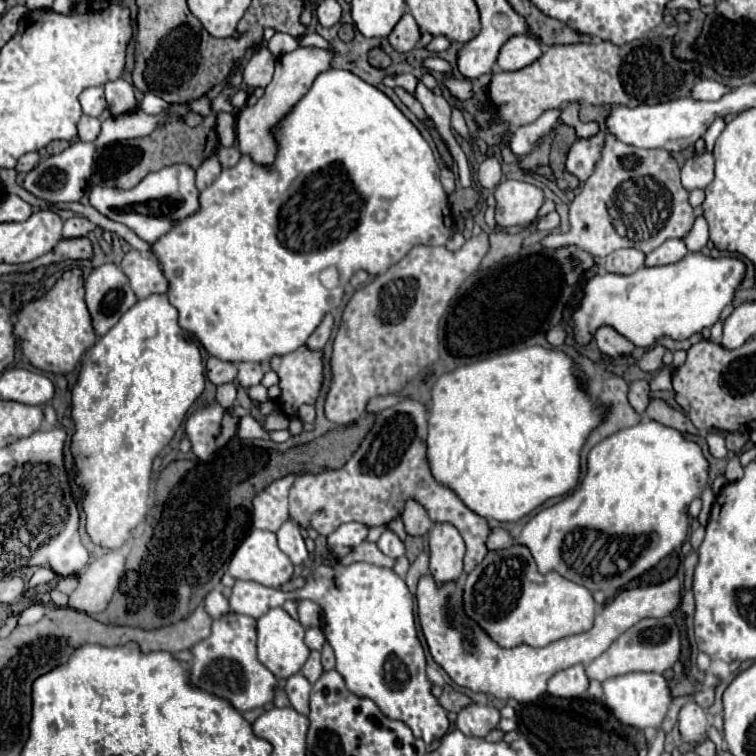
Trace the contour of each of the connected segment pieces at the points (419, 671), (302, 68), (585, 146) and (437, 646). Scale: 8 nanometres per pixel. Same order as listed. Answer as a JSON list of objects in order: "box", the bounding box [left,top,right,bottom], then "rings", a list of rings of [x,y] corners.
[{"box":[290,552,448,744],"rings":[[[332,552],[316,554],[310,564],[312,574],[306,584],[290,594],[294,600],[314,600],[324,612],[322,630],[336,654],[336,670],[344,676],[346,688],[356,696],[366,696],[394,720],[402,720],[426,744],[440,740],[448,732],[446,710],[430,694],[426,678],[426,656],[416,636],[414,604],[406,582],[388,568],[368,562],[342,566]]]},{"box":[236,46,334,164],"rings":[[[318,46],[296,48],[294,52],[288,52],[278,58],[272,82],[266,86],[264,96],[256,102],[256,106],[246,106],[238,112],[236,140],[238,140],[238,148],[242,154],[252,156],[252,160],[256,160],[258,164],[270,164],[274,160],[276,142],[272,140],[270,128],[276,126],[276,120],[280,120],[280,116],[286,116],[292,110],[292,104],[296,104],[296,100],[300,100],[300,96],[304,96],[304,92],[308,92],[308,88],[312,86],[312,80],[320,72],[330,70],[332,58],[334,58],[332,50],[318,48]]]},{"box":[566,132,604,182],"rings":[[[604,132],[588,140],[578,140],[568,152],[566,170],[578,176],[582,182],[592,174],[594,162],[600,158],[600,144],[604,144]]]},{"box":[416,574,682,702],"rings":[[[430,574],[422,576],[418,582],[416,602],[418,620],[422,634],[428,642],[428,650],[434,662],[440,664],[458,686],[468,686],[472,692],[492,694],[500,700],[514,698],[518,702],[532,702],[546,692],[546,682],[550,676],[574,664],[590,664],[596,656],[600,656],[600,652],[608,648],[608,644],[612,644],[612,640],[624,634],[632,624],[644,618],[662,618],[672,614],[672,610],[680,604],[680,588],[682,584],[674,576],[664,584],[624,590],[612,602],[600,608],[592,630],[560,638],[544,648],[516,646],[510,650],[498,646],[484,628],[480,628],[472,618],[466,616],[462,604],[462,586],[458,584],[458,580],[436,584]]]}]

